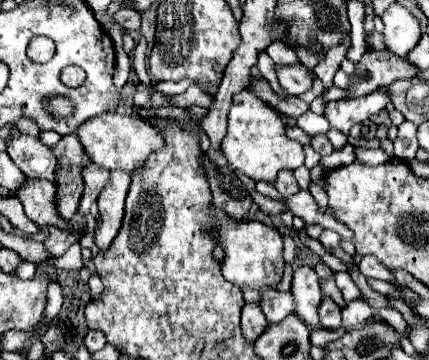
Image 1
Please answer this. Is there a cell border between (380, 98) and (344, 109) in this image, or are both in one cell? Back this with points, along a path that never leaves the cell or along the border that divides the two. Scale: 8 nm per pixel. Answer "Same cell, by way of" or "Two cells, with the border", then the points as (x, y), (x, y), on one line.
Same cell, by way of (353, 111)

